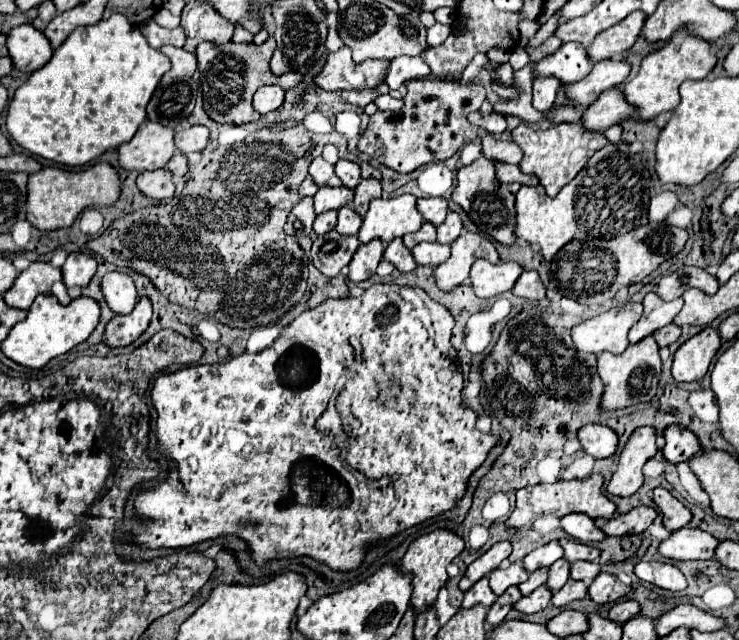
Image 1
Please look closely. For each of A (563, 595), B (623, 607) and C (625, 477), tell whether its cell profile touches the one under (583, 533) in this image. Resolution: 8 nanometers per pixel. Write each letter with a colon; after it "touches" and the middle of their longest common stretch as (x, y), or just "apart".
A: apart
B: apart
C: apart

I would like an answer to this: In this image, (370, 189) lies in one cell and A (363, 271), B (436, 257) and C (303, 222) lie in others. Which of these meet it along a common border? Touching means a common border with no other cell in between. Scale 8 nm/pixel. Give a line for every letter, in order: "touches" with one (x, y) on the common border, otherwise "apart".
A: apart
B: apart
C: apart

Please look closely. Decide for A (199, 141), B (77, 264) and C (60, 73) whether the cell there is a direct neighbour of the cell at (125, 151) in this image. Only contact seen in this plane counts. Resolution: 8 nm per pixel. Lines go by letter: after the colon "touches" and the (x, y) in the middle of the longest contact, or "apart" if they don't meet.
A: touches (174, 141)
B: apart
C: touches (132, 137)

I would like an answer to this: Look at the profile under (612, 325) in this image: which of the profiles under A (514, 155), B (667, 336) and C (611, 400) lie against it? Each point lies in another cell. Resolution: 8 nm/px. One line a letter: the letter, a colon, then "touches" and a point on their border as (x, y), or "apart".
A: apart
B: apart
C: touches (614, 353)

